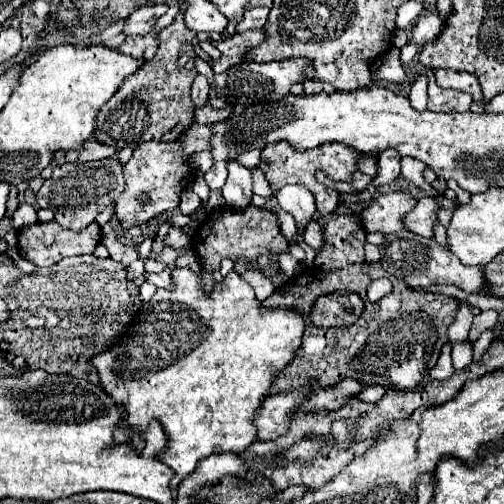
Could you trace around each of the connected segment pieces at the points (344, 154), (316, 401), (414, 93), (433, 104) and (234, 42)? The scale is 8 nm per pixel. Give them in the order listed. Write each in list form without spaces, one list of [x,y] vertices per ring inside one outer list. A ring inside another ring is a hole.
[[[275,143],[275,145],[267,145],[261,151],[261,161],[259,161],[257,169],[263,171],[265,179],[269,181],[269,185],[275,193],[283,185],[289,185],[289,183],[305,185],[315,195],[317,211],[321,215],[327,215],[335,209],[335,195],[331,195],[331,187],[325,187],[323,183],[317,181],[315,173],[323,171],[331,181],[351,181],[351,175],[357,169],[357,159],[359,159],[357,151],[349,149],[347,145],[339,145],[339,143],[325,143],[325,145],[319,145],[309,151],[295,151],[289,143]]]
[[[343,379],[341,383],[337,383],[335,387],[329,389],[315,389],[315,397],[311,397],[311,401],[303,401],[303,405],[299,405],[299,411],[335,411],[339,407],[343,407],[353,395],[357,395],[363,389],[363,385],[357,379]]]
[[[417,77],[411,85],[409,91],[409,101],[415,111],[425,111],[427,109],[427,77]]]
[[[433,79],[429,81],[429,111],[463,113],[469,111],[473,97],[455,89],[441,89]]]
[[[257,29],[257,31],[245,31],[241,35],[235,33],[233,37],[223,41],[211,41],[211,45],[215,45],[221,51],[221,57],[211,61],[213,73],[223,73],[227,67],[233,67],[239,61],[243,61],[243,55],[255,45],[259,45],[263,39],[265,39],[263,29]]]

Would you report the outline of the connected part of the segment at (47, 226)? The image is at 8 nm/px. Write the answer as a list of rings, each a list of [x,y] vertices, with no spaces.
[[[55,221],[37,223],[19,231],[19,253],[23,259],[49,267],[59,263],[63,257],[93,253],[101,239],[101,229],[91,223],[87,229],[75,233],[59,227]]]

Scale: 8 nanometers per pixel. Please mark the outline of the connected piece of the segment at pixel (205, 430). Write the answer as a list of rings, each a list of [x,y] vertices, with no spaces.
[[[175,269],[175,291],[157,289],[155,295],[141,305],[125,335],[111,349],[91,357],[91,365],[99,373],[101,389],[127,413],[125,421],[113,435],[113,445],[129,443],[135,451],[143,451],[143,431],[149,421],[159,421],[167,435],[167,445],[159,453],[161,461],[173,469],[171,493],[177,497],[179,483],[191,475],[203,457],[215,453],[243,453],[255,441],[253,415],[259,411],[275,373],[291,363],[301,345],[305,323],[301,313],[293,309],[265,309],[257,303],[253,289],[235,271],[223,283],[215,285],[211,295],[203,295],[199,275],[191,269]]]

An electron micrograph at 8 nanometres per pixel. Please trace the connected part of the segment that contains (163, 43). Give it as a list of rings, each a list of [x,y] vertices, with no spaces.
[[[179,11],[173,23],[159,31],[155,57],[127,77],[119,93],[99,111],[95,119],[95,141],[111,145],[117,151],[125,147],[135,149],[143,141],[177,141],[191,127],[195,105],[189,97],[189,89],[197,75],[193,37],[195,33],[185,27],[183,13]]]

